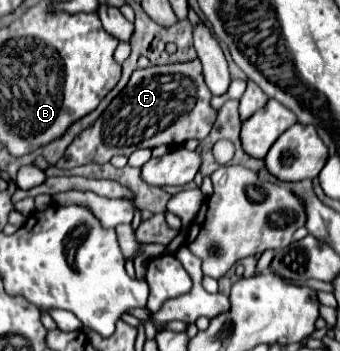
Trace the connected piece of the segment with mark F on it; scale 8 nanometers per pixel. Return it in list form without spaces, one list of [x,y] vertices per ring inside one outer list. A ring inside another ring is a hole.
[[[198,58],[192,62],[134,70],[126,88],[110,102],[110,106],[90,128],[82,130],[72,140],[56,166],[70,170],[92,162],[106,164],[112,156],[130,156],[138,148],[156,148],[160,144],[176,146],[190,138],[204,140],[210,134],[218,114],[218,110],[210,106],[210,100],[212,92],[204,82],[202,64]]]

